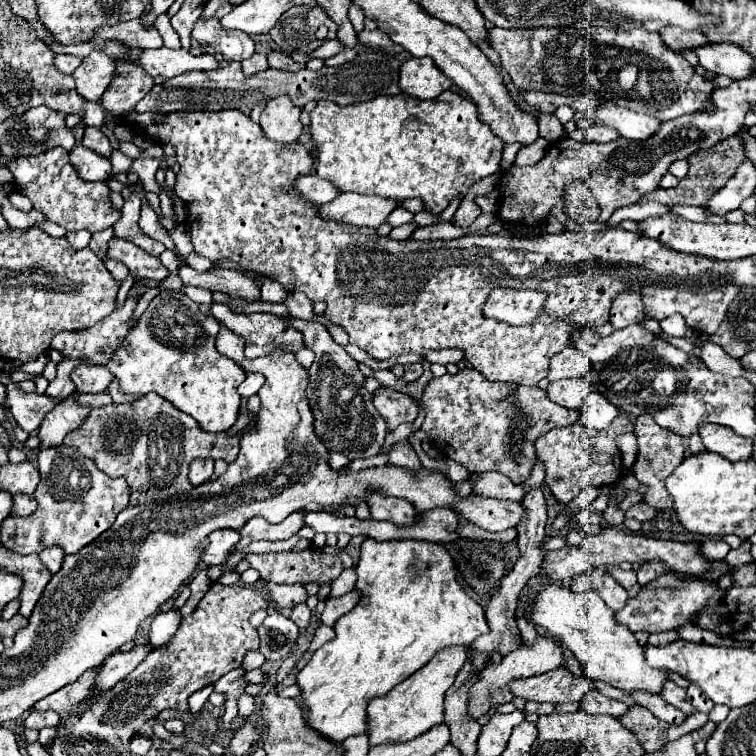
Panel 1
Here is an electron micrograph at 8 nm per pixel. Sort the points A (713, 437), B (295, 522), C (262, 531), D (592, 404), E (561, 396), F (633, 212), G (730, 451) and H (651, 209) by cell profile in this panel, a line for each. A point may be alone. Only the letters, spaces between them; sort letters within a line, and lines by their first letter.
A G
B C
D
E
F H

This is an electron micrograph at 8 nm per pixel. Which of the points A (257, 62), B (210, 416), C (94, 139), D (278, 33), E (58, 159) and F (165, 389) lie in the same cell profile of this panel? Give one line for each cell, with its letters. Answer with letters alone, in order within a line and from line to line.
A
B F
C
D
E

